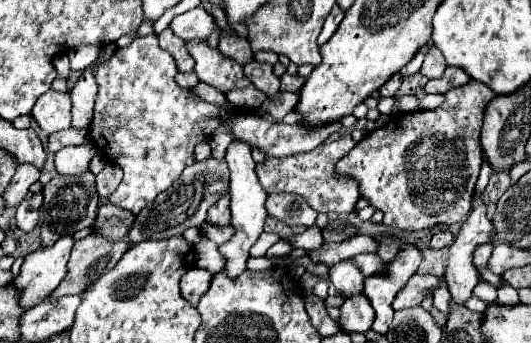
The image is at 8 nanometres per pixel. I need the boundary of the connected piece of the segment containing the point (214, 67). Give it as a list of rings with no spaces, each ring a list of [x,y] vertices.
[[[194,39],[194,41],[188,41],[186,45],[188,45],[188,53],[196,61],[194,71],[200,81],[216,87],[216,79],[224,79],[222,91],[238,89],[242,85],[244,71],[242,71],[242,65],[238,65],[234,59],[222,57],[218,49],[208,47],[204,39]]]

